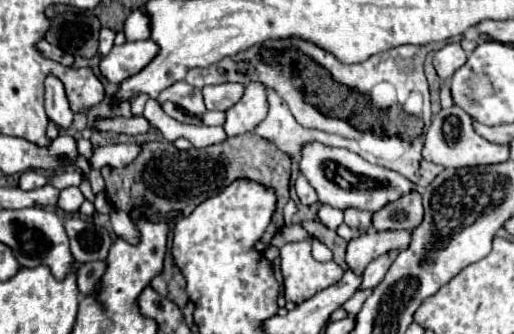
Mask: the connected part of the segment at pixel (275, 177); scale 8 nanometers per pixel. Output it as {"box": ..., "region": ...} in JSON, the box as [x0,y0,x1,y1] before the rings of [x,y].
{"box":[101,135,291,243],"region":[[[245,135],[231,137],[221,145],[211,145],[205,149],[179,151],[169,141],[147,141],[141,143],[141,153],[123,169],[103,167],[101,175],[105,179],[105,193],[113,207],[129,213],[131,207],[141,203],[149,205],[155,215],[167,215],[171,209],[179,209],[183,215],[189,215],[201,201],[221,193],[229,183],[239,177],[259,181],[261,185],[275,187],[277,191],[277,211],[271,225],[263,235],[263,243],[271,243],[273,235],[283,227],[283,207],[289,199],[289,181],[291,181],[291,159],[281,153],[273,143],[257,135],[257,141],[249,143]]]}

